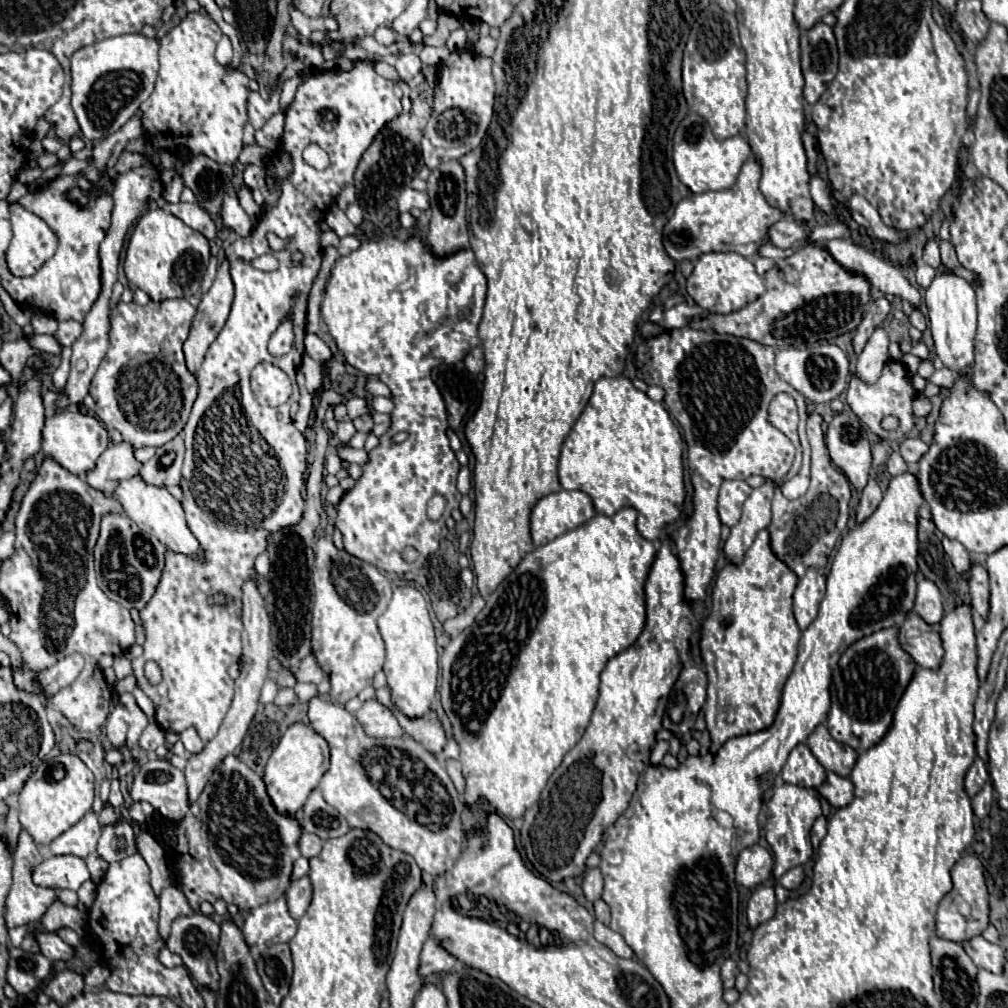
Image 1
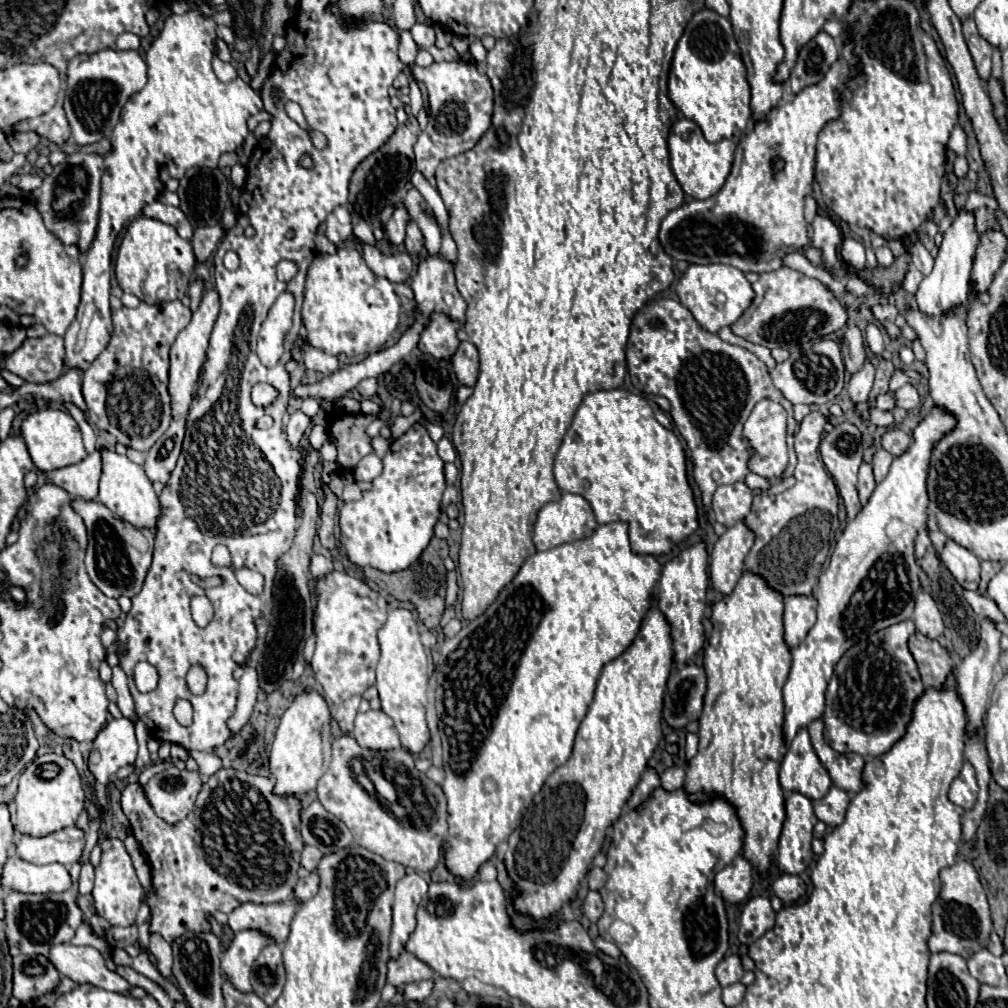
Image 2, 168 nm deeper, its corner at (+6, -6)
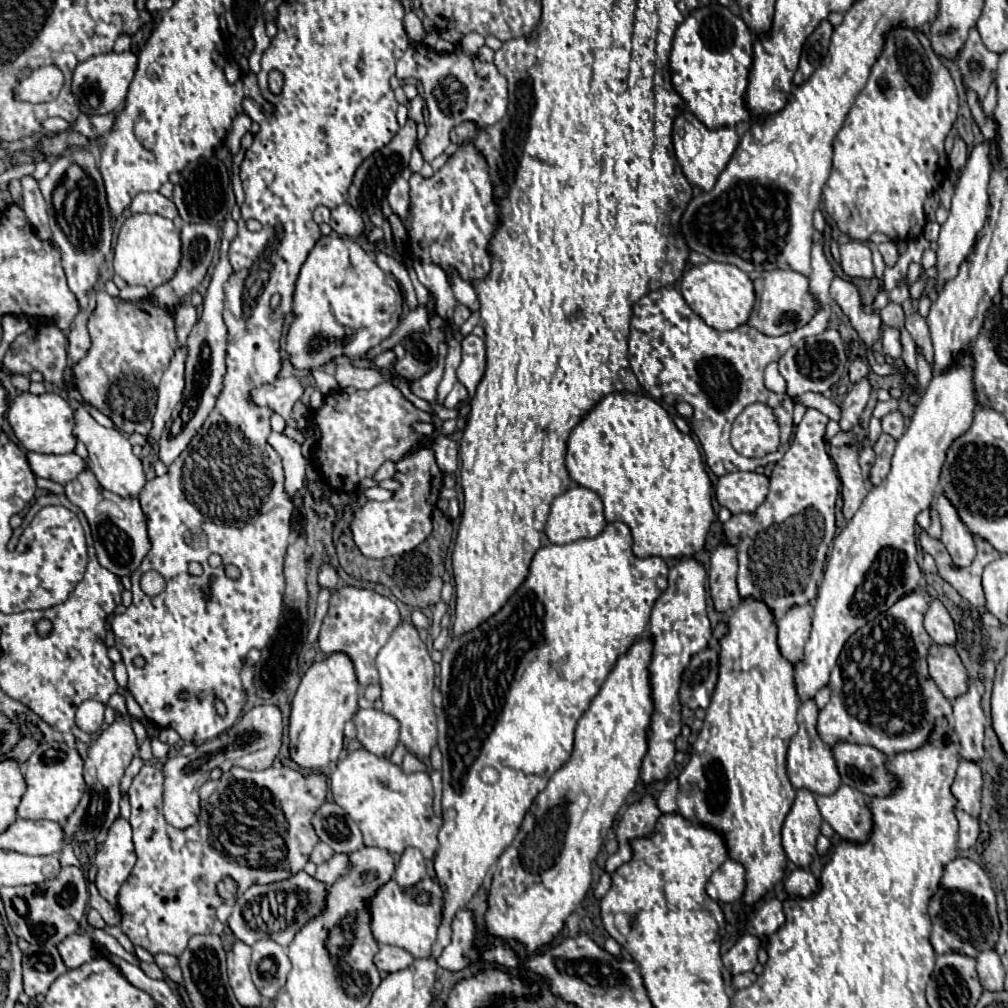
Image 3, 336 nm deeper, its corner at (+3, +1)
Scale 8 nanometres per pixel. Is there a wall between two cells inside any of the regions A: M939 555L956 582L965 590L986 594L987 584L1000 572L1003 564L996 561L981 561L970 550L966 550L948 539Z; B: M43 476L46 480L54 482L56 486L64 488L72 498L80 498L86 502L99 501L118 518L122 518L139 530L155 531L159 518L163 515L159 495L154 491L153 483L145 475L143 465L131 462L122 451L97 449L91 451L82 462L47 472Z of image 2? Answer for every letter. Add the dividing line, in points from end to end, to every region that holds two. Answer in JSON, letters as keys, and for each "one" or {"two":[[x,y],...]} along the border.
{"A":{"two":[[981,561],[980,580],[977,590]]},"B":{"two":[[101,451],[101,474],[98,482],[97,500]]}}

